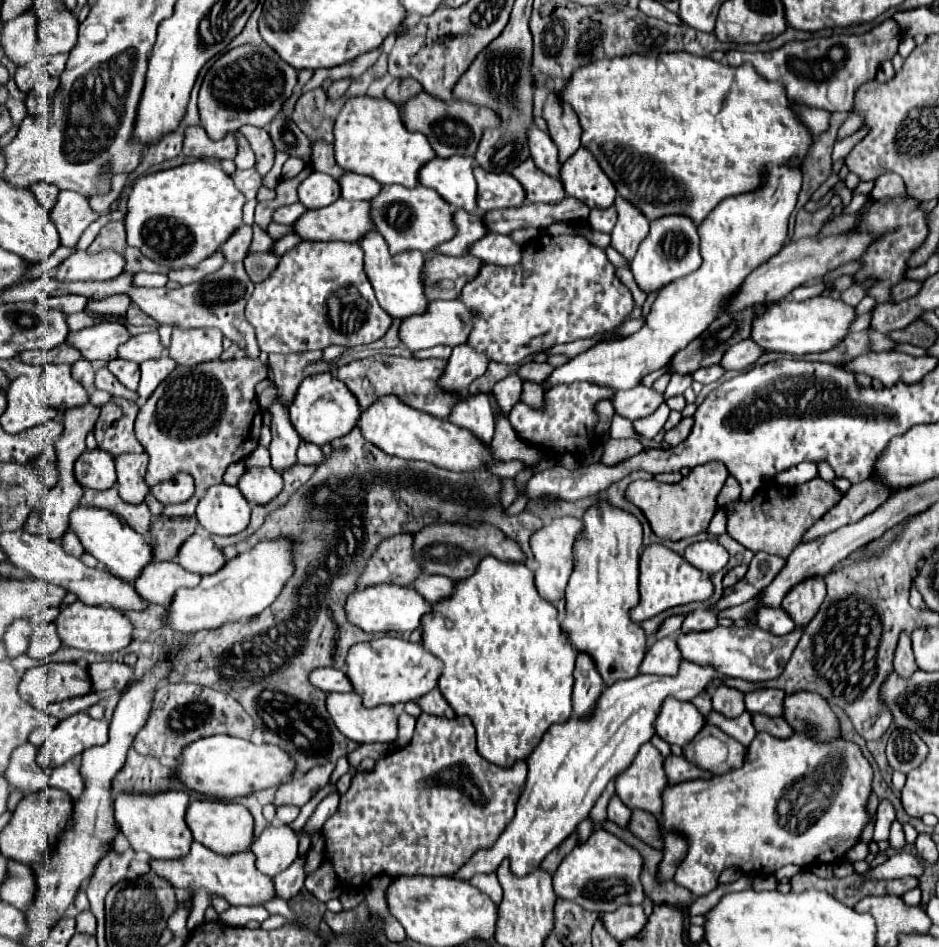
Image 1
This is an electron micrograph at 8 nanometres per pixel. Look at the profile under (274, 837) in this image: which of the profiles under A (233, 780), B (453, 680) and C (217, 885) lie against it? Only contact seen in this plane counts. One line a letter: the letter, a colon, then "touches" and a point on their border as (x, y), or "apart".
A: apart
B: apart
C: touches (256, 866)

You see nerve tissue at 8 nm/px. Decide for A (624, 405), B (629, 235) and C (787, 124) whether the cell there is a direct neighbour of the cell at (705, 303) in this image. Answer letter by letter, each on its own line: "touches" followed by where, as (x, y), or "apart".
A: touches (627, 389)
B: apart
C: touches (746, 192)

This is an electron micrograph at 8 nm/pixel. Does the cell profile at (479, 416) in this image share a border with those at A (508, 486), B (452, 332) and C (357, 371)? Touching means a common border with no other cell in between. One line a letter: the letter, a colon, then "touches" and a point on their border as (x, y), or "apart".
A: apart
B: apart
C: touches (453, 407)

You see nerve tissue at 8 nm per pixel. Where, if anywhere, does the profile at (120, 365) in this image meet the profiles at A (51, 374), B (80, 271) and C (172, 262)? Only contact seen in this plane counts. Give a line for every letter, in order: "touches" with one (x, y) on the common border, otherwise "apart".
A: apart
B: apart
C: apart

